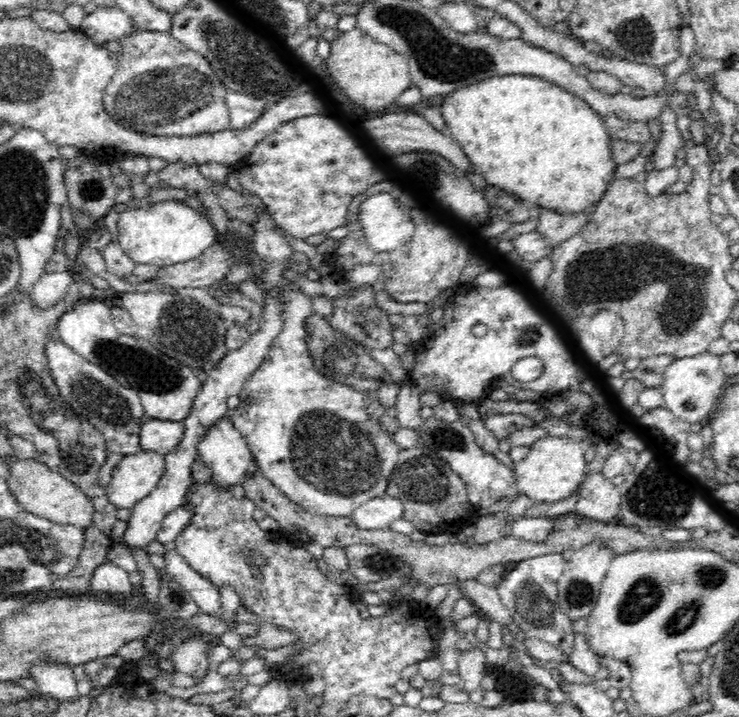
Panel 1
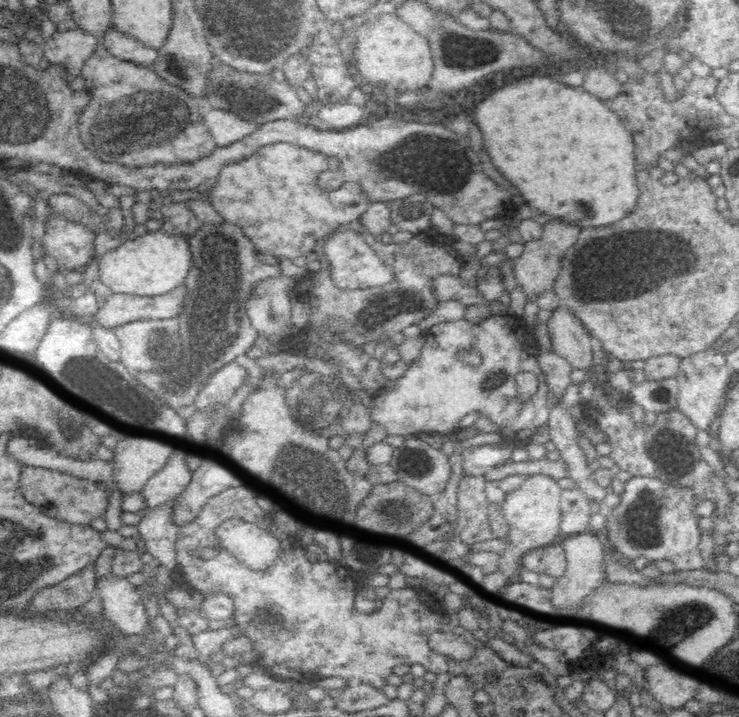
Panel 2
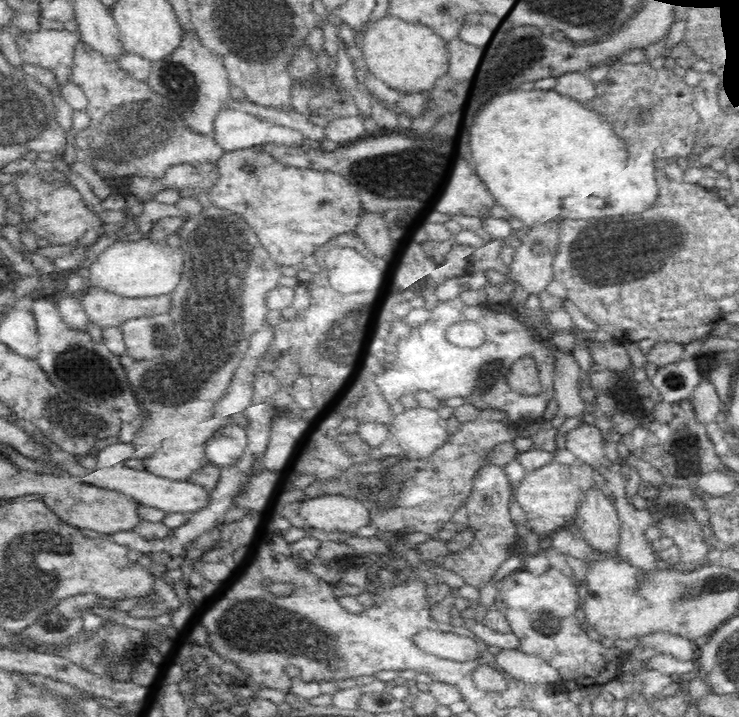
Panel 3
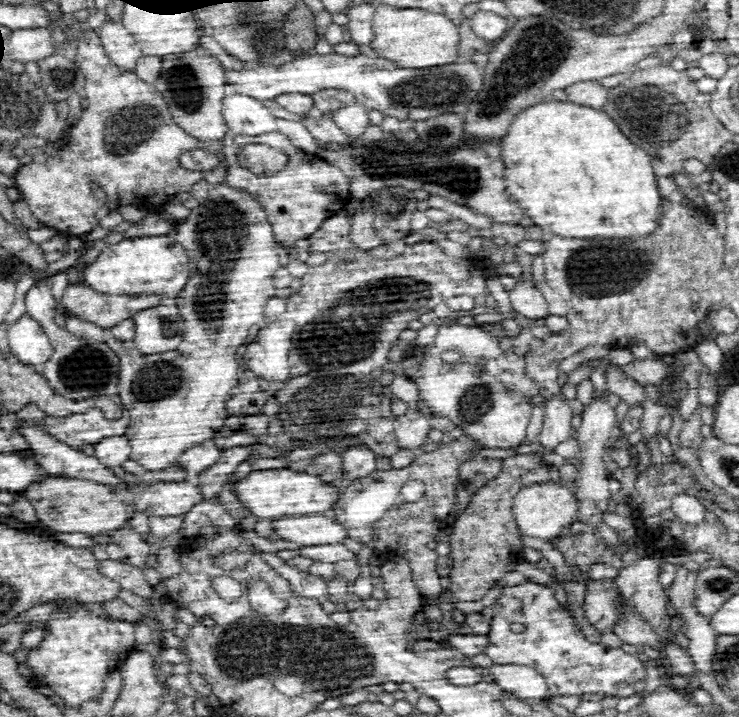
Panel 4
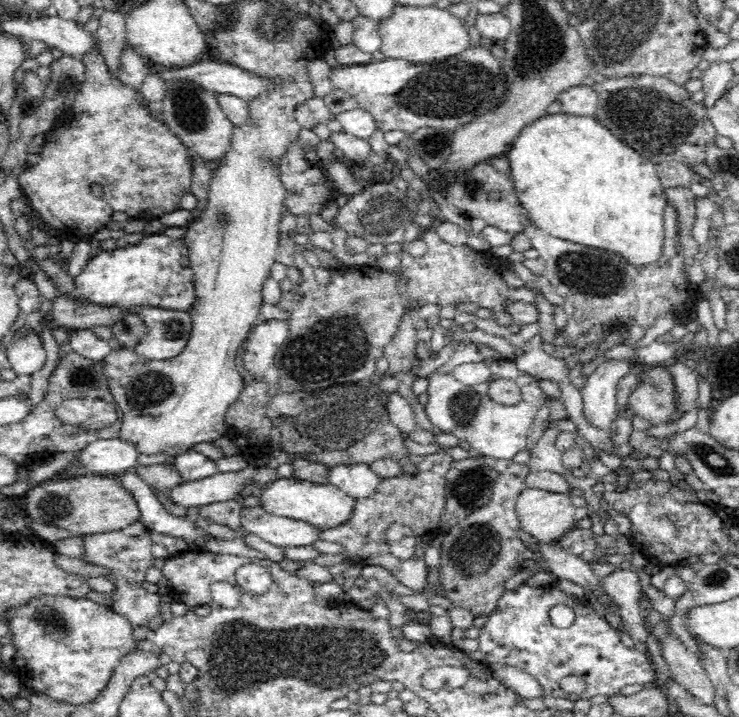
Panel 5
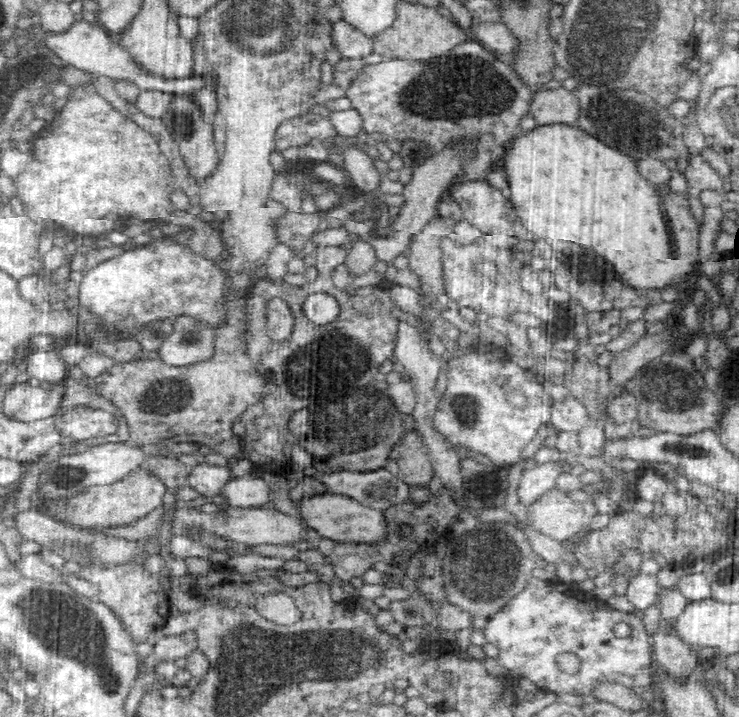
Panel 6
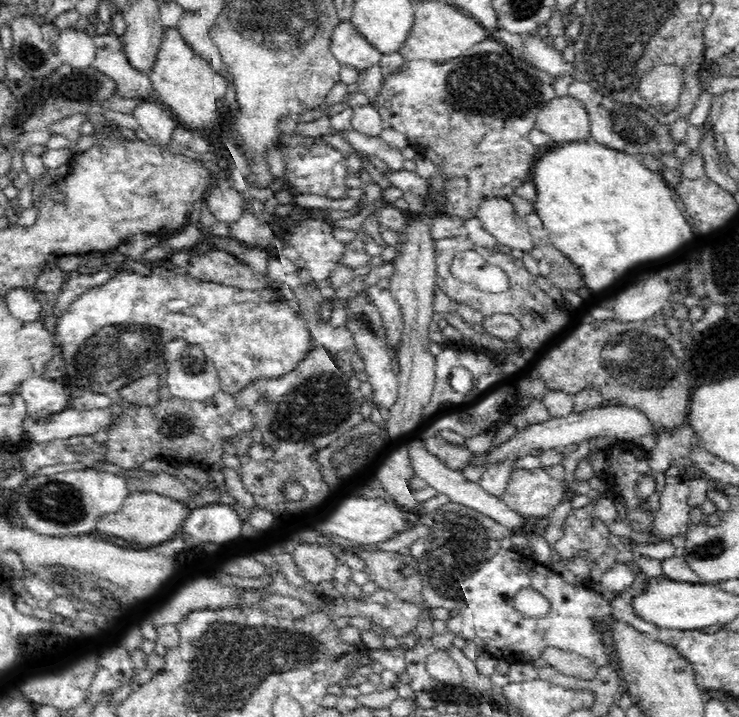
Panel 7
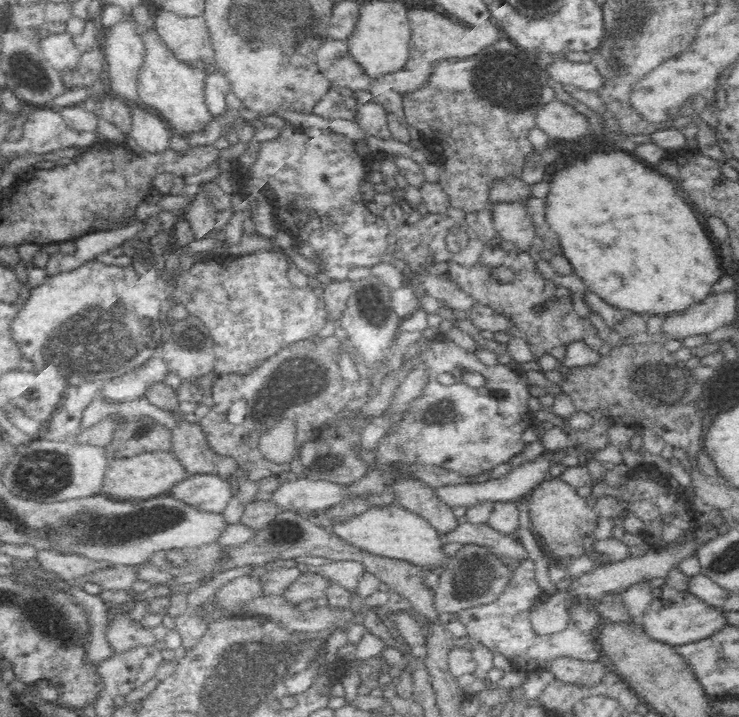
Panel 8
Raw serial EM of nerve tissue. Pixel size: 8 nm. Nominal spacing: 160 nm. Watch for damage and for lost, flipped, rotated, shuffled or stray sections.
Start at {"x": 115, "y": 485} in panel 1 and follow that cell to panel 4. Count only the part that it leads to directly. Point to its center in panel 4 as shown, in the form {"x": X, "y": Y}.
{"x": 178, "y": 399}

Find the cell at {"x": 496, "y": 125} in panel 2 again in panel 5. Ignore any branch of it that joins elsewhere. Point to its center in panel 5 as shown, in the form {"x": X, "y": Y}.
{"x": 581, "y": 185}

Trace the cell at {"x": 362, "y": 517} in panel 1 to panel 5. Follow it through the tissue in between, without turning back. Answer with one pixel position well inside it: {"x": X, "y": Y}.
{"x": 280, "y": 531}

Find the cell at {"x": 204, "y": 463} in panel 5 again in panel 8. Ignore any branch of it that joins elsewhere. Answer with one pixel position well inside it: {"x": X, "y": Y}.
{"x": 209, "y": 493}

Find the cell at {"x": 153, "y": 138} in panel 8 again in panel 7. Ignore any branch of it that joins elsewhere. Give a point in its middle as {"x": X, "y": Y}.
{"x": 159, "y": 123}

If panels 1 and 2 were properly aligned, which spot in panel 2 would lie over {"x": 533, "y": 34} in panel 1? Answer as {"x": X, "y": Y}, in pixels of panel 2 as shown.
{"x": 542, "y": 28}

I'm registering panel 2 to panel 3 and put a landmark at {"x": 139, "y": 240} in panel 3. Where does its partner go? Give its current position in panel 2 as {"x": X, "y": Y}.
{"x": 140, "y": 244}

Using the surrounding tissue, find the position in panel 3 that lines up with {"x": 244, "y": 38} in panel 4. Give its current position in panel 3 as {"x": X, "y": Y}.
{"x": 242, "y": 51}

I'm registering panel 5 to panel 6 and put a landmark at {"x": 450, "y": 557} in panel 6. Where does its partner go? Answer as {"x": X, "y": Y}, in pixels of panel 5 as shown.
{"x": 437, "y": 557}

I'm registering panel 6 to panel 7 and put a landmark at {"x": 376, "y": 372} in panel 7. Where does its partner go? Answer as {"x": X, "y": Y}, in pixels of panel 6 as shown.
{"x": 385, "y": 370}

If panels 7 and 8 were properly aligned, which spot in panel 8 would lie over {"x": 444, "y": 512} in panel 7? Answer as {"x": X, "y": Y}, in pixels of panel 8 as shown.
{"x": 469, "y": 536}

